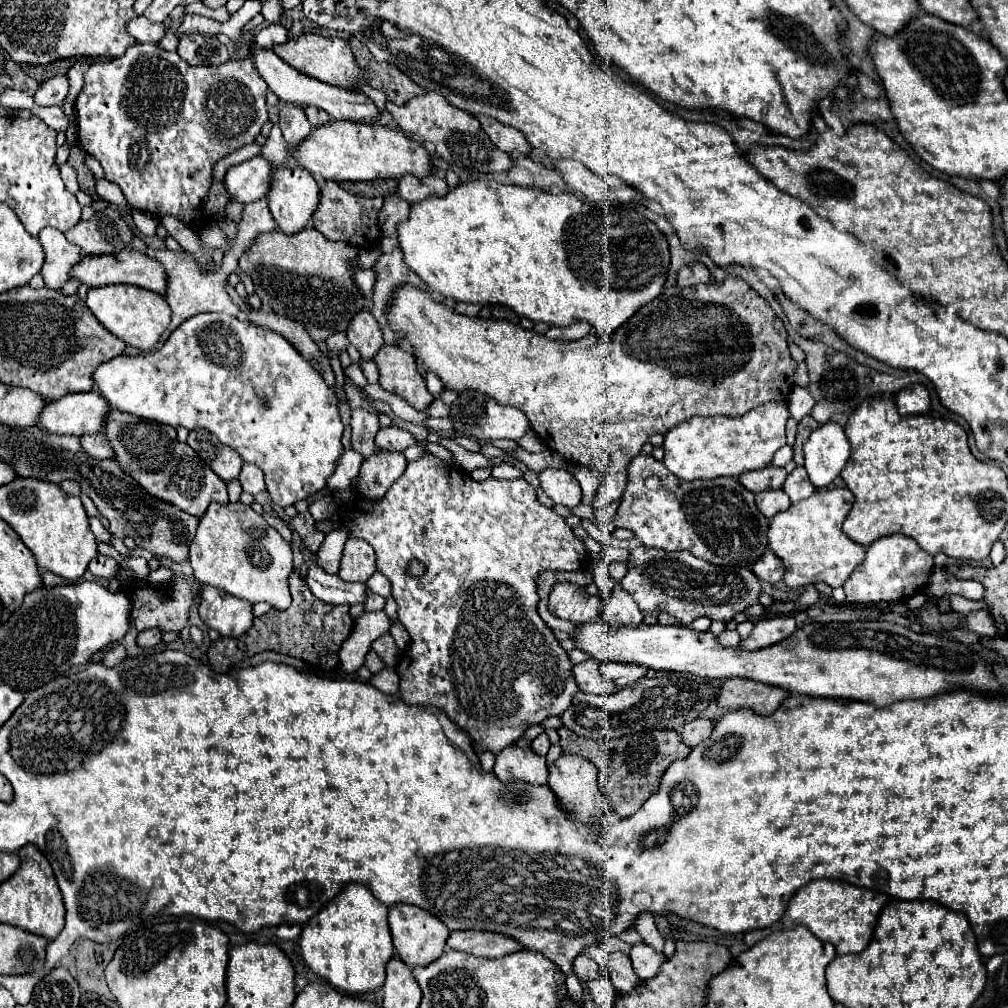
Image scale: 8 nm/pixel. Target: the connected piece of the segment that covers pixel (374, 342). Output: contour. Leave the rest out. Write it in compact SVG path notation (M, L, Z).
M362 310L354 316L346 334L350 344L354 344L360 350L362 360L372 360L382 348L382 330L368 310Z

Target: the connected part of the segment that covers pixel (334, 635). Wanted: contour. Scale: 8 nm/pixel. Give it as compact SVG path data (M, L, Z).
M298 570L290 574L290 588L292 588L292 604L288 610L270 610L260 618L254 618L254 624L248 632L244 632L240 638L220 638L210 644L208 648L208 664L210 668L220 674L234 668L244 658L250 658L264 650L274 650L280 654L288 654L294 658L302 658L314 668L334 670L338 666L338 650L342 642L350 636L354 622L348 612L348 606L336 606L336 604L322 604L310 588L306 588L306 580L300 576Z

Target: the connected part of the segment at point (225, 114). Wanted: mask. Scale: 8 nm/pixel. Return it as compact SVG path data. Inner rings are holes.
M134 44L132 48L126 50L124 56L118 56L118 58L108 60L108 62L96 62L84 72L84 86L82 86L82 90L76 98L76 104L74 104L74 108L76 108L76 126L78 126L78 144L84 152L94 156L102 164L104 178L108 182L114 182L122 190L126 202L132 208L142 210L142 212L150 212L150 214L156 214L156 216L174 216L176 220L184 222L186 226L196 228L196 226L204 224L204 202L206 202L208 190L212 186L212 168L214 168L214 164L220 158L232 154L234 150L238 150L246 144L252 144L254 138L260 134L262 126L268 122L266 94L268 94L266 82L258 76L256 68L252 66L252 56L242 58L242 60L230 60L230 62L226 62L222 66L216 66L216 68L212 68L212 66L190 66L178 56L178 52L166 52L156 44Z

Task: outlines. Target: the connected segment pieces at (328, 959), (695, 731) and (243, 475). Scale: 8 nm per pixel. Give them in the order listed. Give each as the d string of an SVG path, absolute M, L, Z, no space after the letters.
M348 884L322 912L318 912L300 934L304 962L338 990L364 994L382 988L386 962L394 954L388 928L388 908L378 902L362 884Z
M696 718L696 720L692 720L690 724L686 724L682 728L680 736L682 736L684 744L688 744L692 748L692 746L704 742L710 736L712 728L714 728L714 722L712 720L708 720L708 718Z
M244 464L238 480L240 480L244 492L258 494L258 492L264 492L266 490L266 486L264 486L264 474L254 464Z

